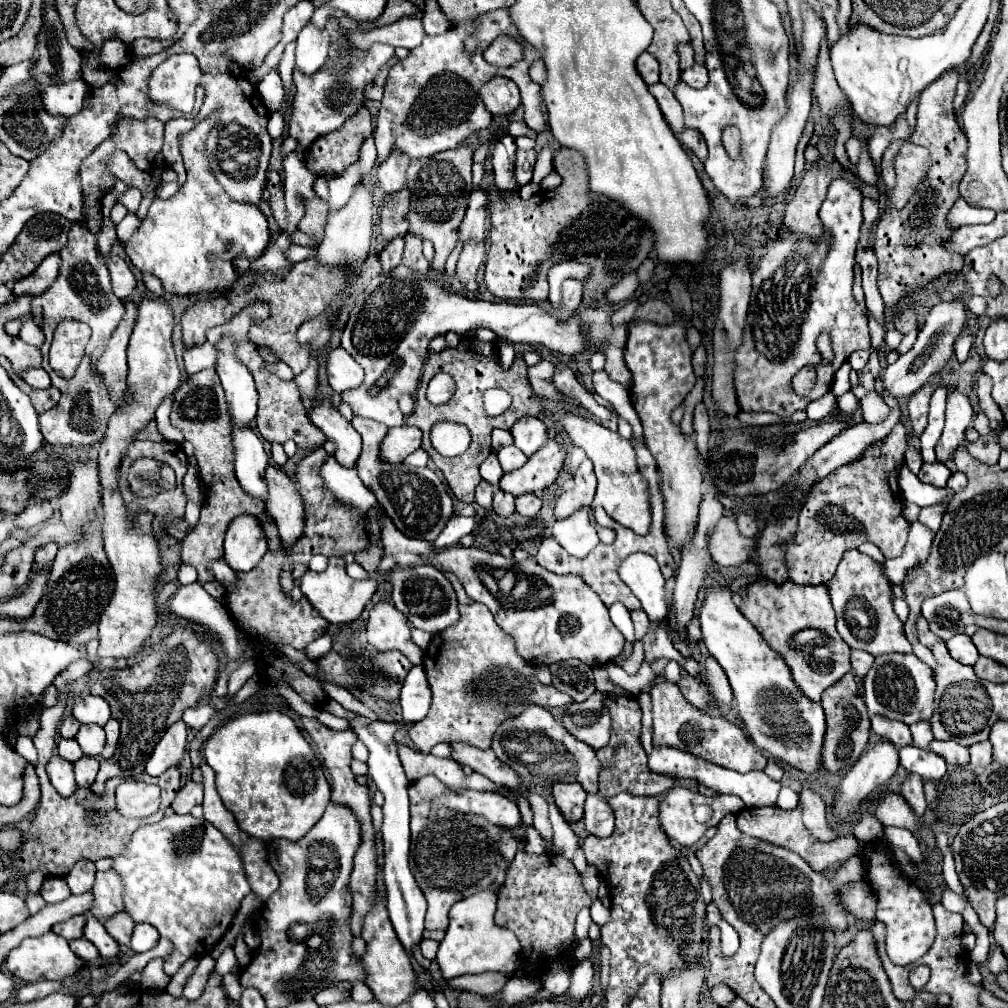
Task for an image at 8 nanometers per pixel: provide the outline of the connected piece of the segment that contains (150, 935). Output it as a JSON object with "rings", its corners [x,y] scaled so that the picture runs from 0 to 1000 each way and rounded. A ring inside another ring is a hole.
{"rings":[[[135,917],[131,927],[131,944],[147,944],[157,937],[157,923],[151,917]]]}

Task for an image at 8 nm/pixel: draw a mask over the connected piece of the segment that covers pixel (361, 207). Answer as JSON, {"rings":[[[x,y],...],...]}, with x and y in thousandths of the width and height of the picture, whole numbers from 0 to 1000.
{"rings":[[[359,181],[351,187],[347,198],[337,206],[337,208],[331,208],[325,212],[325,222],[323,222],[323,234],[321,234],[321,240],[315,248],[308,248],[308,246],[302,246],[302,244],[294,244],[294,242],[288,242],[286,248],[284,248],[284,256],[288,258],[288,262],[294,262],[306,254],[313,254],[319,262],[323,264],[343,264],[351,270],[355,270],[355,266],[359,264],[359,260],[363,258],[365,254],[365,246],[367,246],[367,240],[369,240],[369,214],[371,214],[371,208],[369,208],[369,188],[363,187]]]}

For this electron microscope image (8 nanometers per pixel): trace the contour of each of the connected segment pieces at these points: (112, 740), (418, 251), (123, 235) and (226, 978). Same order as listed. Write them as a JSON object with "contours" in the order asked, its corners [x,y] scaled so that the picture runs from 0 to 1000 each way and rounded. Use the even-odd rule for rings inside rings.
{"contours":[[[[107,714],[105,720],[105,740],[103,740],[103,746],[101,746],[101,752],[111,752],[113,746],[115,746],[115,738],[117,738],[117,730],[119,730],[119,720],[115,714]]],[[[405,228],[405,230],[401,232],[401,240],[403,240],[403,244],[401,244],[399,262],[405,262],[409,268],[417,270],[417,274],[423,272],[425,266],[427,266],[427,262],[425,262],[425,258],[419,254],[419,236],[413,234],[413,232],[409,232],[409,230]]],[[[127,212],[127,214],[115,224],[115,228],[117,228],[117,238],[119,238],[119,240],[129,238],[131,230],[137,226],[137,220],[139,220],[139,218],[137,218],[133,212]]],[[[226,965],[221,968],[220,974],[226,990],[238,998],[242,980],[238,977],[236,969],[230,965]]]]}

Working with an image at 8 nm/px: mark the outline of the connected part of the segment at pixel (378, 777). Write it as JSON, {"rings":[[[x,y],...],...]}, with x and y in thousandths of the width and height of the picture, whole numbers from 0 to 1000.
{"rings":[[[353,710],[347,714],[347,722],[353,726],[355,734],[361,736],[365,742],[365,770],[381,788],[381,813],[379,813],[379,833],[381,833],[381,875],[383,875],[383,901],[389,913],[389,919],[405,944],[419,933],[421,925],[421,907],[423,907],[423,893],[417,885],[407,859],[405,859],[405,845],[407,845],[407,794],[405,794],[405,772],[399,764],[391,726],[395,724],[393,718],[381,714],[367,714],[361,710]]]}

